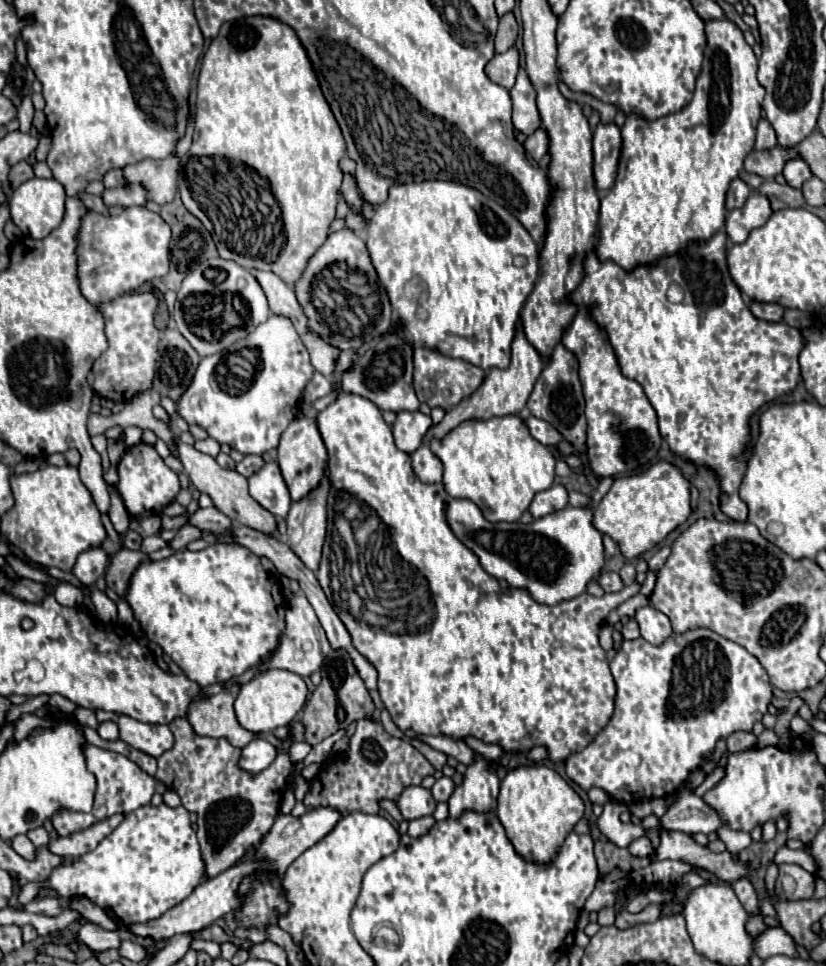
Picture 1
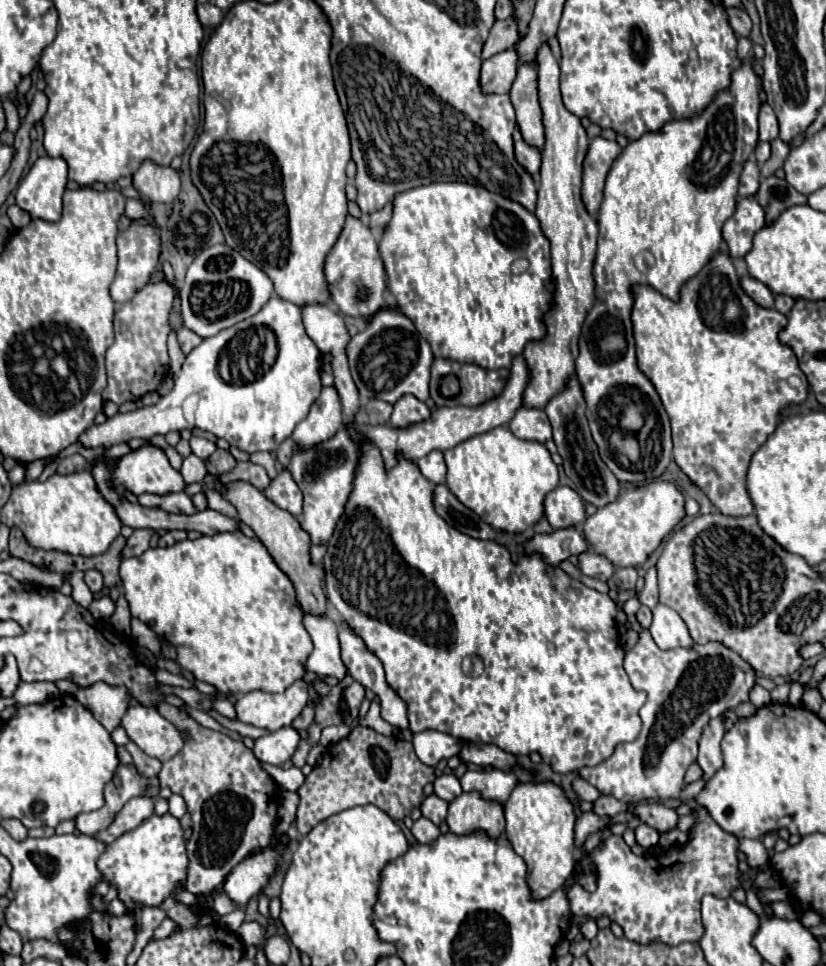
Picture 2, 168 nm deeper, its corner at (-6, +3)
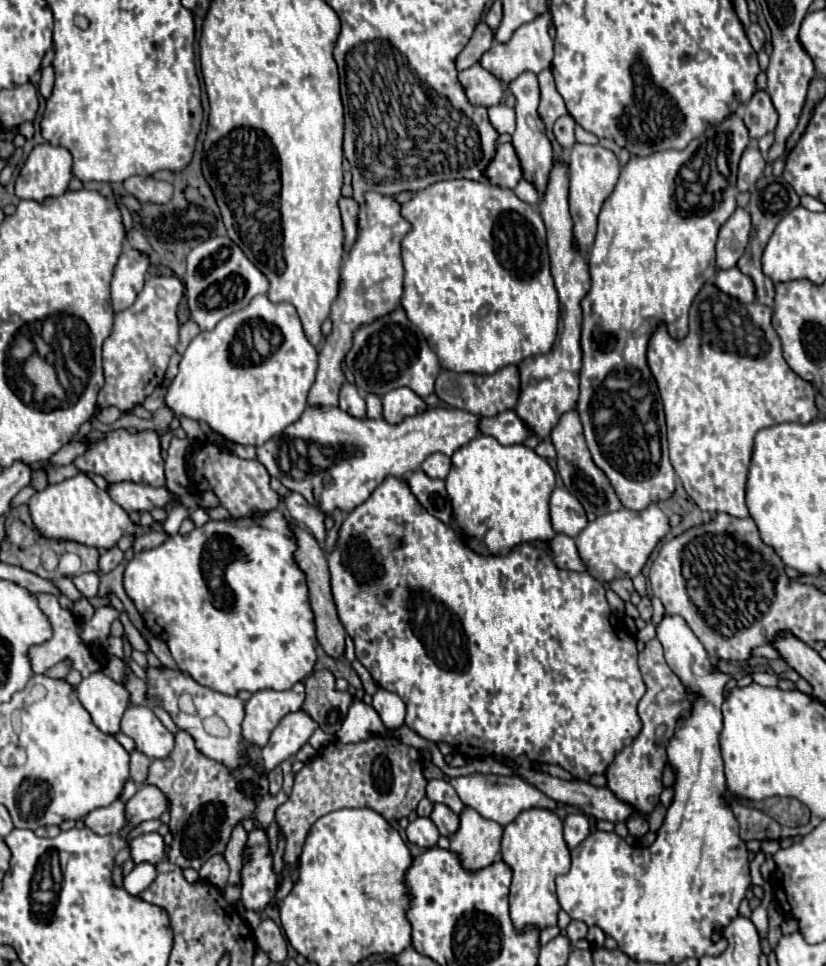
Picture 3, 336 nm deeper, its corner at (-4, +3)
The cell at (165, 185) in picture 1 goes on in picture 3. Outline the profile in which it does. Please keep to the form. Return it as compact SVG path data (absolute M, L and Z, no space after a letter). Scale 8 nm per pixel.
M134 175L124 181L124 189L132 193L140 203L166 203L172 197L172 185L166 181L158 181L154 177Z

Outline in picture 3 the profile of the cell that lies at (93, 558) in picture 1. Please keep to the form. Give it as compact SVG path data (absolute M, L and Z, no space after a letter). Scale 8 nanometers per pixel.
M82 573L74 577L74 585L78 587L78 591L84 597L94 597L98 593L98 585L100 585L100 577L96 573Z

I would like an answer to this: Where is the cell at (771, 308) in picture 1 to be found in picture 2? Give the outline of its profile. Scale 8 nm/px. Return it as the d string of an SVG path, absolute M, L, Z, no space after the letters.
M748 275L740 277L740 285L742 285L744 293L746 293L748 297L752 297L758 305L762 305L762 307L772 307L772 305L774 305L774 295L772 295L772 291L770 291L764 283L756 281L754 277L748 277Z

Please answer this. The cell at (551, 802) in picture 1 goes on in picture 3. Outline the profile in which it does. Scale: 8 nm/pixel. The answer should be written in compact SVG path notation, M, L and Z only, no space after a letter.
M528 809L522 811L514 821L504 827L502 835L502 859L512 867L512 887L510 887L510 917L516 929L534 925L544 929L556 925L556 915L560 911L556 899L554 879L570 869L570 851L564 841L564 823L550 809Z

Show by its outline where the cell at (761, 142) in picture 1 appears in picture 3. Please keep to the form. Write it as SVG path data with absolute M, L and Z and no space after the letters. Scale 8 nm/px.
M756 91L744 109L744 121L752 139L760 139L776 129L778 113L766 91Z

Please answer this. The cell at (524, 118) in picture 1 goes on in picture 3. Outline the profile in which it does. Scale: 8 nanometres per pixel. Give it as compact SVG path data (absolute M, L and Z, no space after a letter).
M520 73L514 81L508 83L508 91L516 97L516 131L512 135L512 145L518 153L518 159L522 161L522 171L524 179L534 183L540 191L540 195L546 189L548 183L548 173L552 169L554 157L552 157L552 143L546 135L546 125L538 113L538 103L540 103L540 89L538 89L538 77L534 73Z

